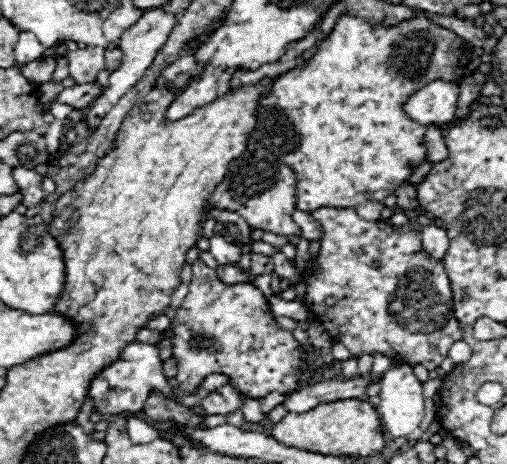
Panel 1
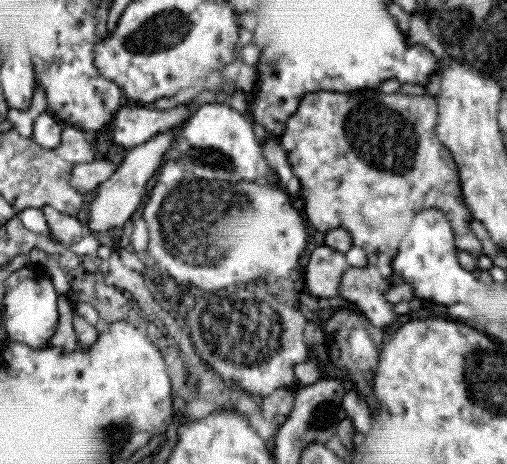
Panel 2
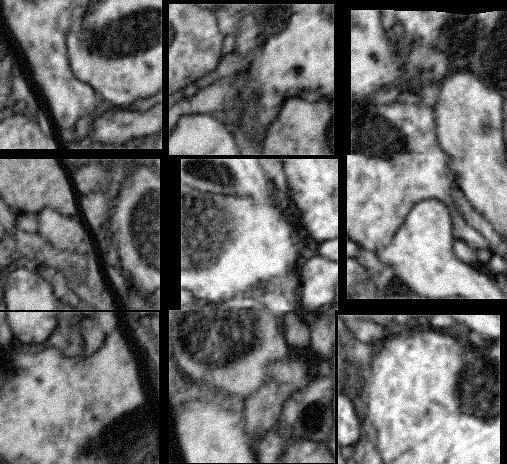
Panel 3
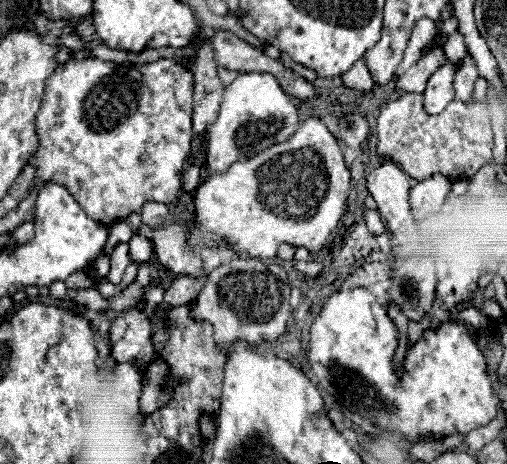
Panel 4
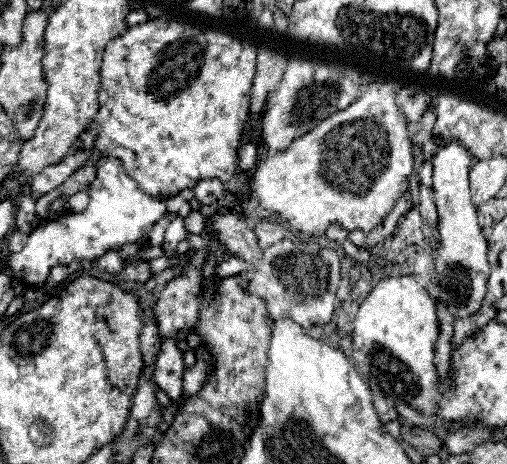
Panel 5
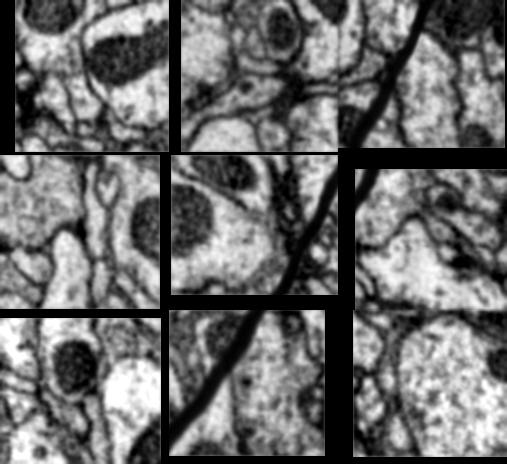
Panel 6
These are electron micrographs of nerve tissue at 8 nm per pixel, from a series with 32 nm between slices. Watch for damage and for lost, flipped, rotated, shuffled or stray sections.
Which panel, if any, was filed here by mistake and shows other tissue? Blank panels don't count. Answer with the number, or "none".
1

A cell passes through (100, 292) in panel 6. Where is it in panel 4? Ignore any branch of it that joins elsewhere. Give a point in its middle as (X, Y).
(374, 221)

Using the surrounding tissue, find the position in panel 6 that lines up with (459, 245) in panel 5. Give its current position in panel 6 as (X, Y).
(67, 327)

